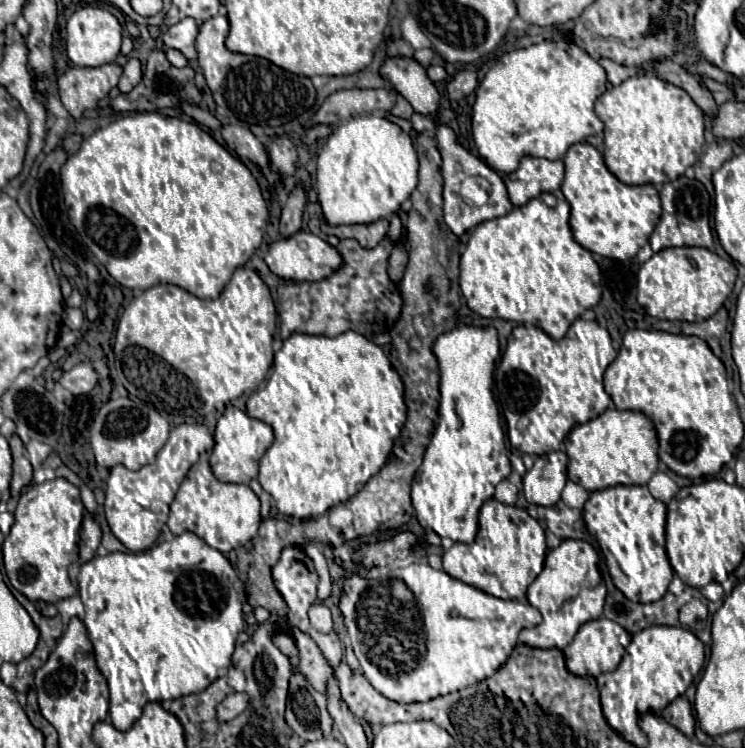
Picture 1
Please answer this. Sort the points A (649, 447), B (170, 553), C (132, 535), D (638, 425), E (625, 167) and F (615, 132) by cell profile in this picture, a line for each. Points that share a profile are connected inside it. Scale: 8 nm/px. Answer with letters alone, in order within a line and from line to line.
A D
B
C
E F

